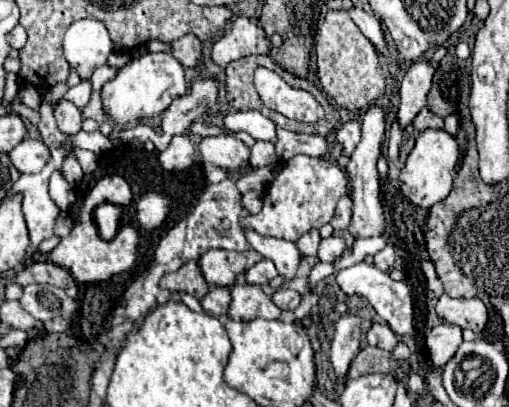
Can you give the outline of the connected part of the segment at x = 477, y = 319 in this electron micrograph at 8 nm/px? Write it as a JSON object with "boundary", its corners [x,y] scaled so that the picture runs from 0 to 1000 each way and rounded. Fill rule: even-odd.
{"boundary":[[[870,722],[855,752],[862,781],[945,821],[957,801],[957,752],[941,732],[886,732]]]}

